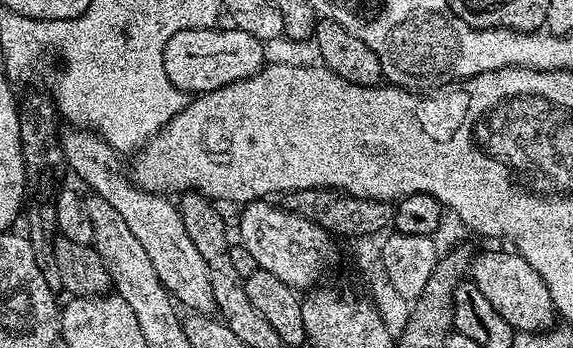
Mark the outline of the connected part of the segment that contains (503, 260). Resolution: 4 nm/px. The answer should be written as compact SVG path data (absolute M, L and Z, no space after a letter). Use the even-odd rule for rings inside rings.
M486 250L483 254L480 252L473 255L473 263L469 269L469 277L484 292L484 297L508 324L513 326L518 332L538 332L551 325L550 321L555 321L556 311L554 301L548 292L548 284L516 252L506 250ZM510 253L510 254L509 254Z

